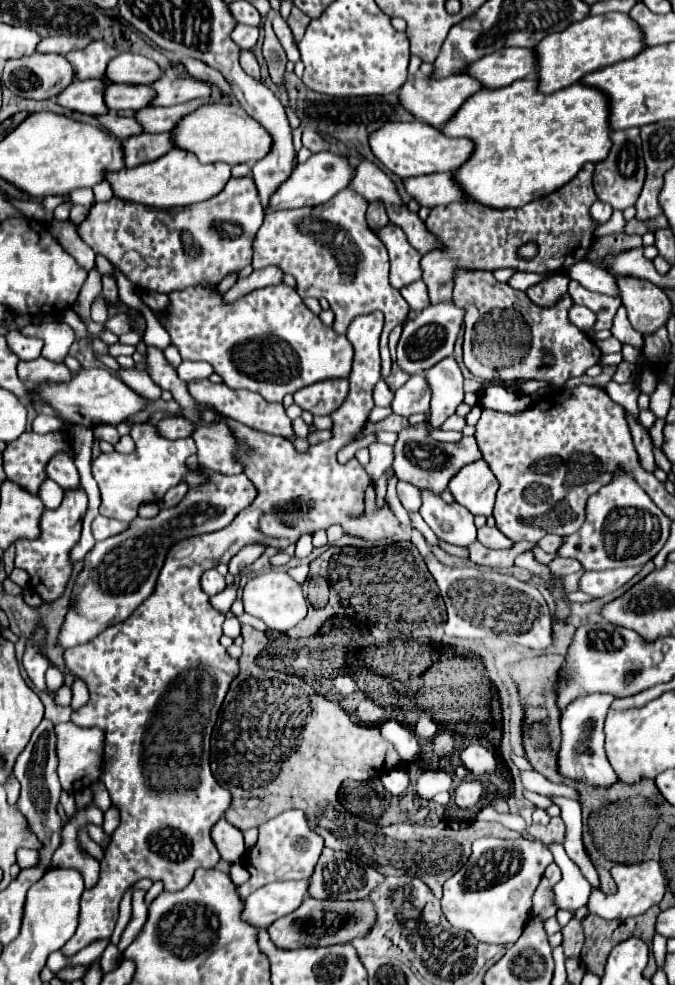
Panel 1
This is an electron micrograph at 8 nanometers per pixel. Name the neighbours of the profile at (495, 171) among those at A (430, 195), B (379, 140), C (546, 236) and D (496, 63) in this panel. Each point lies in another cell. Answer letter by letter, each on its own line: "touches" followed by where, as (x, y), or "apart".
A: touches (459, 186)
B: touches (459, 137)
C: touches (532, 200)
D: touches (508, 84)

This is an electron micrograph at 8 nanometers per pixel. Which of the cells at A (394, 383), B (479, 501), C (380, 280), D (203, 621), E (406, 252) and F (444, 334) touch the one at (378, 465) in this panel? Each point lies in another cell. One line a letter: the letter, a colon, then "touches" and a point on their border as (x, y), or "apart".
A: apart
B: apart
C: apart
D: touches (368, 474)
E: apart
F: apart

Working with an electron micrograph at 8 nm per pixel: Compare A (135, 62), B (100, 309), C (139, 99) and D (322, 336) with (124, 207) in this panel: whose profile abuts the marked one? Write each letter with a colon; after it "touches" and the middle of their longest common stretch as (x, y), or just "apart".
A: apart
B: apart
C: apart
D: touches (191, 285)

